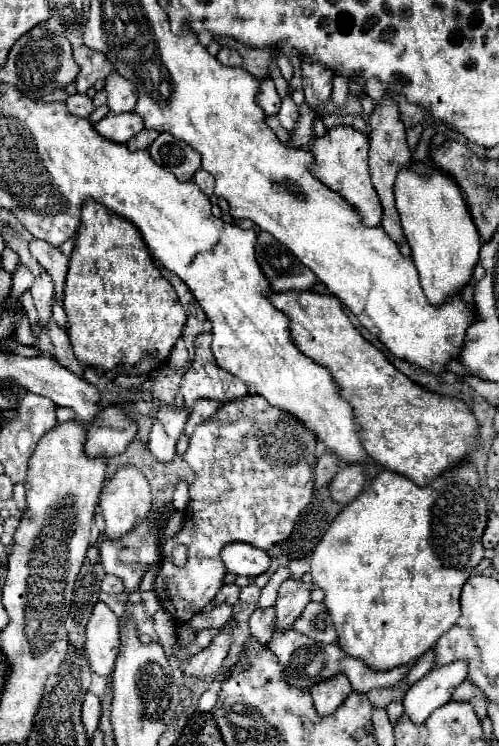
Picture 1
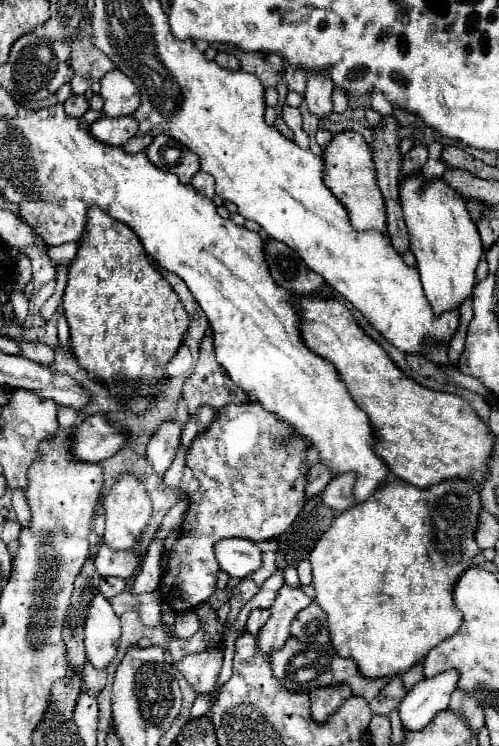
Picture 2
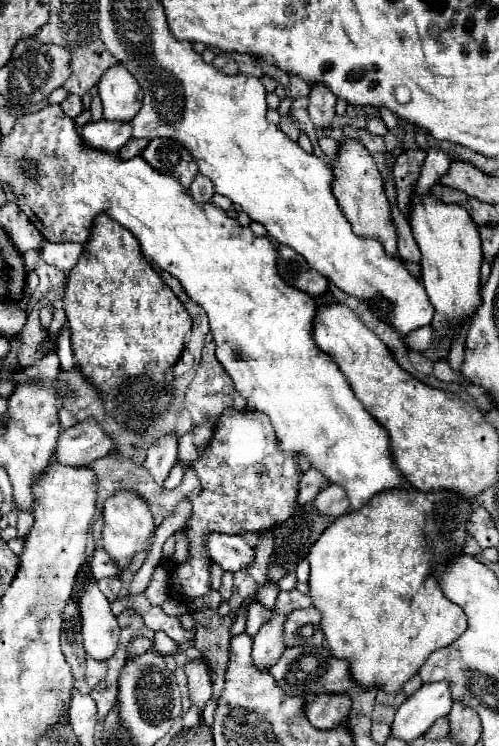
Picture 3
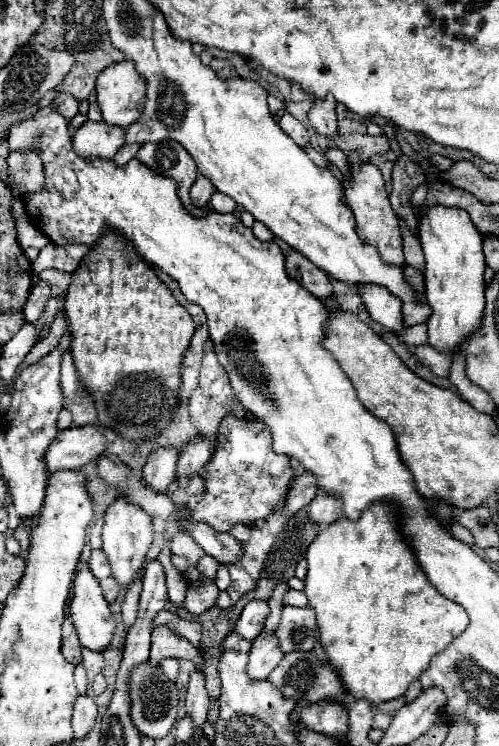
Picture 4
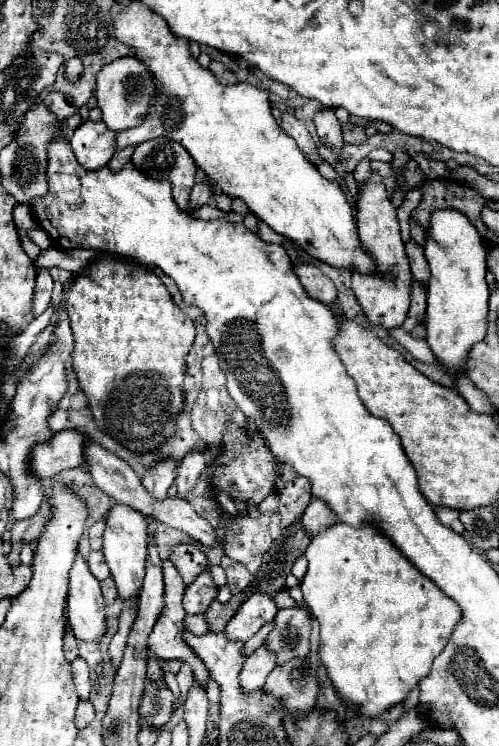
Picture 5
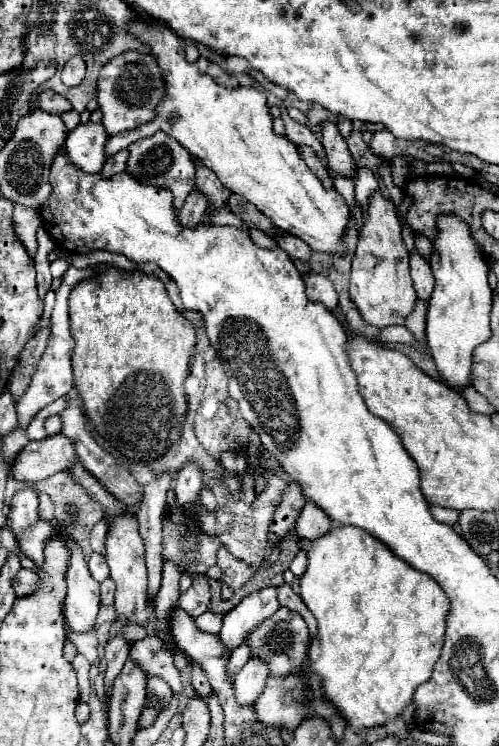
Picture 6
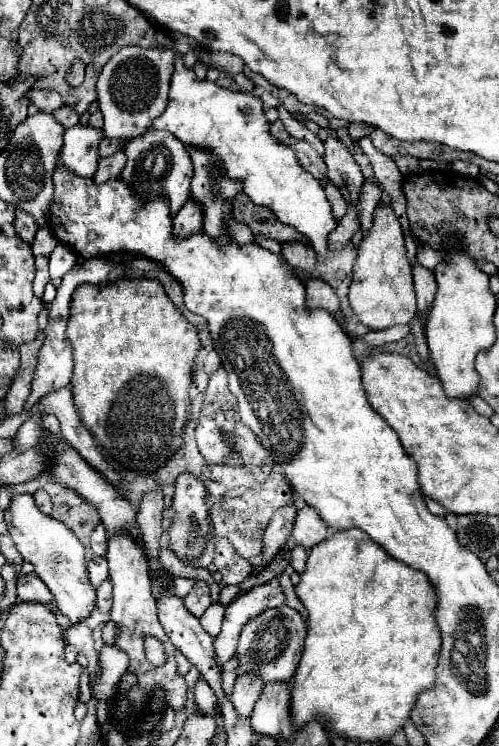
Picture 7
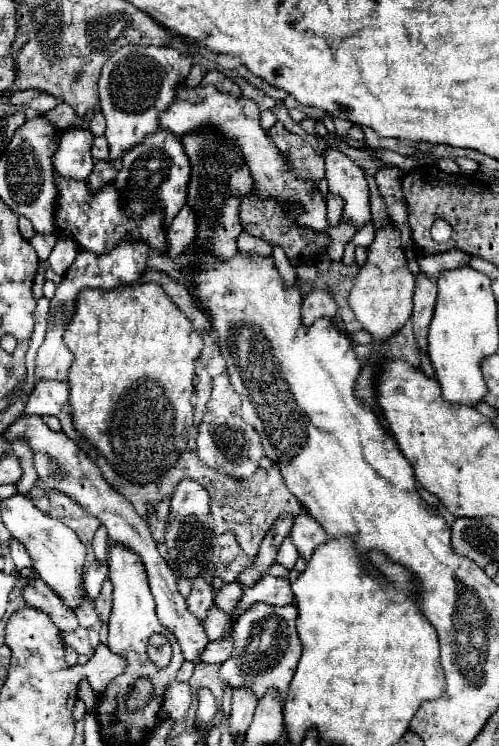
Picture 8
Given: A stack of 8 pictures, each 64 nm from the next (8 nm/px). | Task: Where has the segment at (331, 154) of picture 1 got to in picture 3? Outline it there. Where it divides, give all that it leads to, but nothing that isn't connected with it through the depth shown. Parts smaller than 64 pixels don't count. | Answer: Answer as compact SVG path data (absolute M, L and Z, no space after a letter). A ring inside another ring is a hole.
M348 138L338 146L338 154L332 160L332 192L346 214L348 222L352 224L354 234L358 236L376 236L388 254L396 256L396 230L392 226L390 218L390 204L386 200L384 188L382 188L382 176L378 172L378 166L370 152L360 144L360 140Z

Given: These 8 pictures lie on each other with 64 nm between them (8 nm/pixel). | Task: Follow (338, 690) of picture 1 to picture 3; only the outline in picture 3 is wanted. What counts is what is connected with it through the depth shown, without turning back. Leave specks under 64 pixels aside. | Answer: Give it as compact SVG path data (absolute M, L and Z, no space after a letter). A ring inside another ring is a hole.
M308 694L306 696L306 716L320 728L330 730L336 724L342 724L350 714L350 696L346 694Z

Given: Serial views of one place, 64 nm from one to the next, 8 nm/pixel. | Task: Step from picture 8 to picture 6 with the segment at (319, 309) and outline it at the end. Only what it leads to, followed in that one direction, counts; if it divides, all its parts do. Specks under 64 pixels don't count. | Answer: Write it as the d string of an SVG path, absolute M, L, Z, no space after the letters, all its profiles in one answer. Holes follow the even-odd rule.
M314 272L304 274L304 284L306 284L306 294L310 300L324 304L328 310L338 306L338 294L326 276L314 274Z

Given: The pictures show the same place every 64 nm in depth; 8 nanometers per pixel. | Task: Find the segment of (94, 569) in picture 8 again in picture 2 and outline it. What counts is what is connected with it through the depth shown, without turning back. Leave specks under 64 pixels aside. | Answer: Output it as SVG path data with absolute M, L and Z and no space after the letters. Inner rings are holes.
M142 542L134 544L132 550L114 550L106 544L100 544L96 550L96 570L100 576L118 576L118 578L132 578L138 570L138 564L146 552Z

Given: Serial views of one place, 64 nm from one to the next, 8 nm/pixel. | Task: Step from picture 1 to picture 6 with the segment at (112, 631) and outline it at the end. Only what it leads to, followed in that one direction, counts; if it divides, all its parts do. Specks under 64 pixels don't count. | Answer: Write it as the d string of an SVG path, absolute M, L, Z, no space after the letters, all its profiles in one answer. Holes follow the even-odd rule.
M66 538L66 544L70 546L72 560L70 560L68 574L66 574L68 590L66 590L66 598L64 598L64 616L66 616L66 622L68 622L72 632L90 632L90 630L94 630L94 624L96 624L96 618L98 618L98 610L100 610L100 586L90 576L80 546L70 538Z

